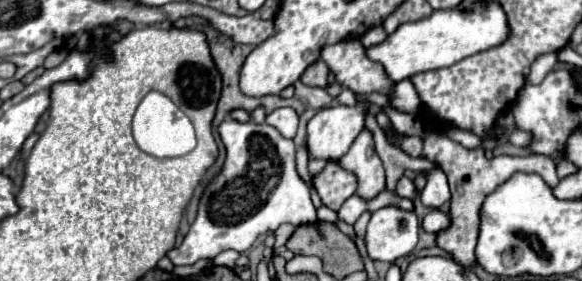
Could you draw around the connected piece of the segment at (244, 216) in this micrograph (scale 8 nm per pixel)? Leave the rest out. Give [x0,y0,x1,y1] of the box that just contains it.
[167,119,317,265]

